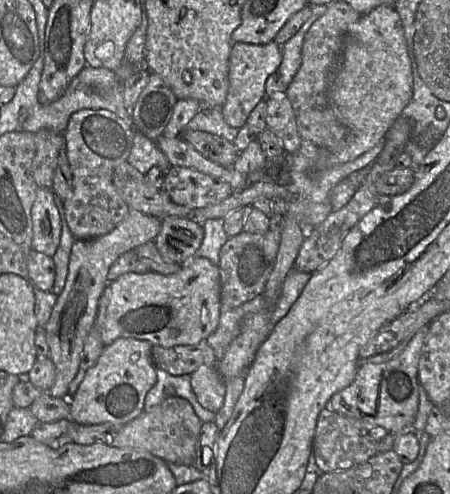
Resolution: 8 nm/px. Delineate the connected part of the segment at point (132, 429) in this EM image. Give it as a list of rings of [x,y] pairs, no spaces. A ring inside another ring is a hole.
[[[173,396],[162,400],[125,424],[102,423],[83,425],[76,423],[73,442],[78,444],[104,443],[112,447],[128,447],[144,450],[167,463],[193,465],[197,440],[203,421],[192,405],[184,398]]]

